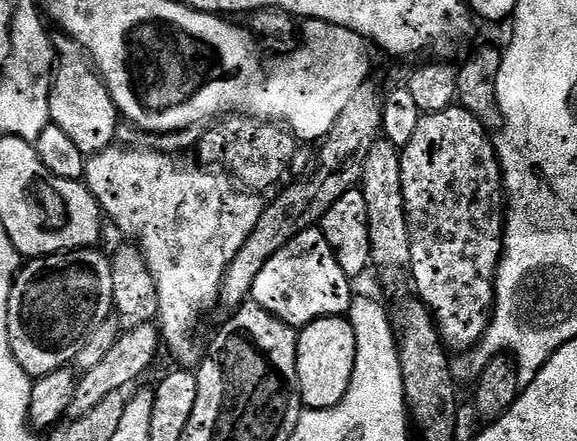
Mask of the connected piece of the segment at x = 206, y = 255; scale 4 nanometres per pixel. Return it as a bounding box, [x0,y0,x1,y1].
[83,147,265,367]

